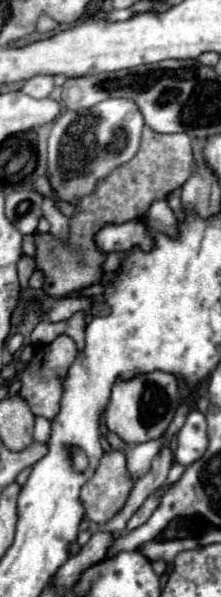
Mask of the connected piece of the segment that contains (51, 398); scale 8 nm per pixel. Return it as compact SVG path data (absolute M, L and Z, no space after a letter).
M60 335L50 345L40 347L34 353L34 359L26 367L26 371L18 375L18 379L22 381L20 395L28 401L34 415L42 415L46 419L54 419L58 415L60 395L64 393L64 375L68 375L68 367L74 363L76 355L78 355L78 351L76 351L74 341L68 335Z

